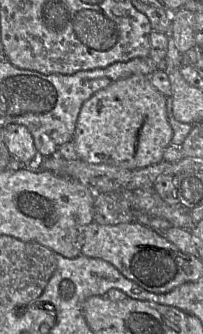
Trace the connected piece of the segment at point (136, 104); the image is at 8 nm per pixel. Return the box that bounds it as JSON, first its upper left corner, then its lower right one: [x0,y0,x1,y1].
[72,74,172,170]

